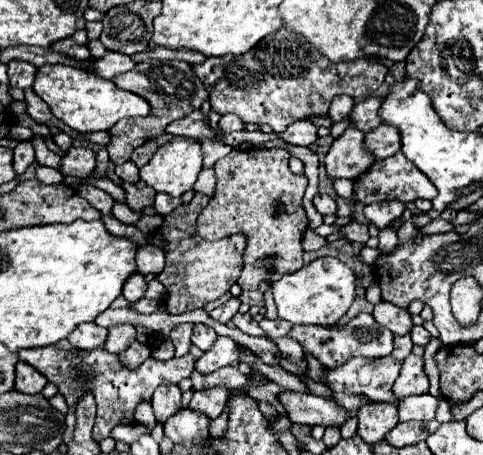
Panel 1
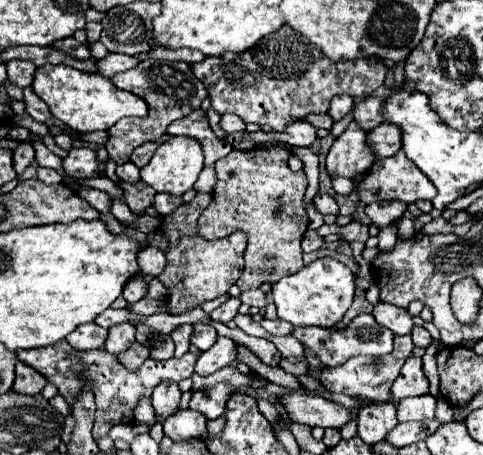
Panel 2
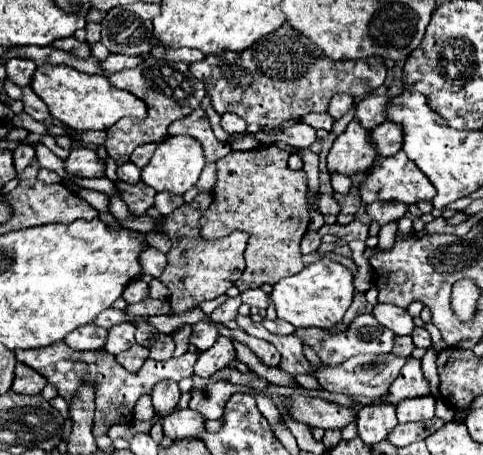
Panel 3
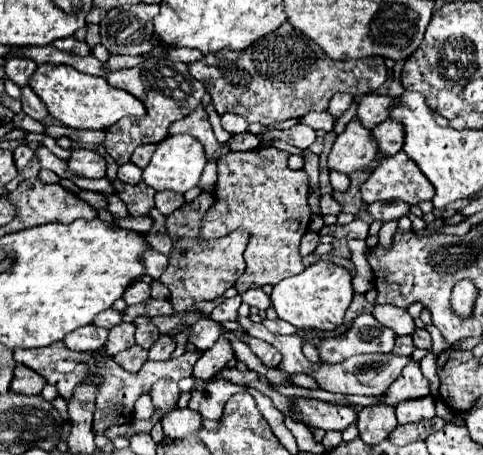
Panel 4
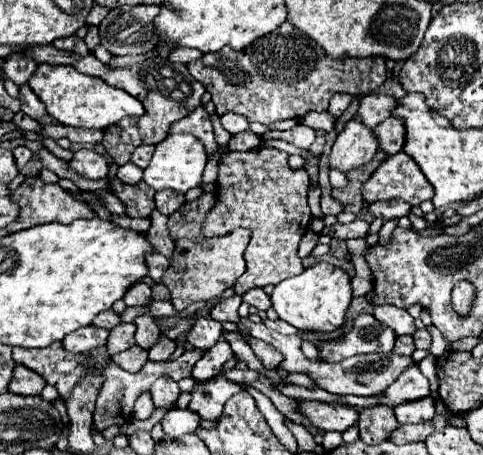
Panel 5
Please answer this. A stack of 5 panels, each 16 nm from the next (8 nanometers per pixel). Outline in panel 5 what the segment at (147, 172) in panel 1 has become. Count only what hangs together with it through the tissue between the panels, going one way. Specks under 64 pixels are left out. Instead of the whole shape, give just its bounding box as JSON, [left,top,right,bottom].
[144,134,206,192]

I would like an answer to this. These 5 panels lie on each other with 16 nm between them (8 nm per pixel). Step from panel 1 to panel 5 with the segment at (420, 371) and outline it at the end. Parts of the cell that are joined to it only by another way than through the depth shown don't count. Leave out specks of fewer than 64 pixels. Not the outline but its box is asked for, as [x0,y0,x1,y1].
[344,362,430,408]

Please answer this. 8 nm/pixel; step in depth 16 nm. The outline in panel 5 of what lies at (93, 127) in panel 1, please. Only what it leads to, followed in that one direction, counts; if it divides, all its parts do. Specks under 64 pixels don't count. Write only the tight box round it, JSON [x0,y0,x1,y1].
[28,64,144,130]

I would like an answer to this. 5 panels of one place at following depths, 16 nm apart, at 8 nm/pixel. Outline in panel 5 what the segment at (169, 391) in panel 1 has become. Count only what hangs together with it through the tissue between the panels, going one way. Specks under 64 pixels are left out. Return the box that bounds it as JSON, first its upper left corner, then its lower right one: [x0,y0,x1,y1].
[152,380,180,410]

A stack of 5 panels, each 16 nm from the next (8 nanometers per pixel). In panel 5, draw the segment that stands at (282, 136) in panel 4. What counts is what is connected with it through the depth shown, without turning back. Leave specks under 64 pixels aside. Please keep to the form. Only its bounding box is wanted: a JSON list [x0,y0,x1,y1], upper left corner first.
[270,124,316,150]

